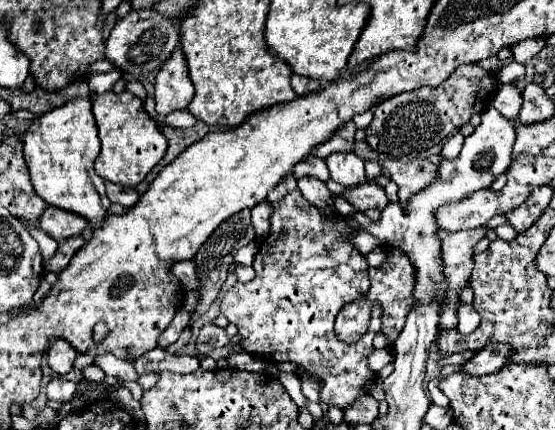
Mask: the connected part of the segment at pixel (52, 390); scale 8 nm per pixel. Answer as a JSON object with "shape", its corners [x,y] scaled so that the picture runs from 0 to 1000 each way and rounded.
{"shape":[[[95,877],[85,895],[85,928],[103,928],[110,937],[121,937],[135,923],[139,914],[139,895],[121,886],[121,881],[110,881],[110,877]]]}

